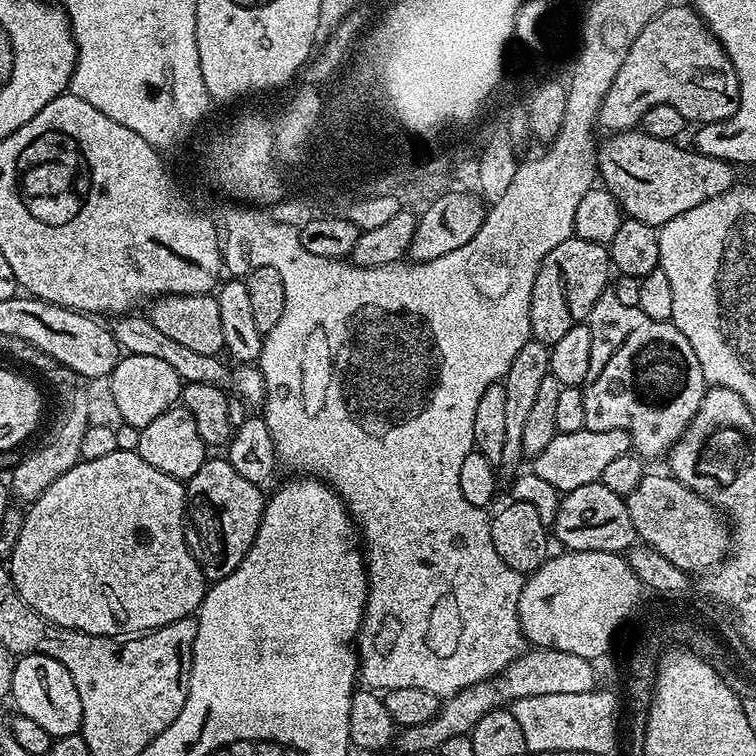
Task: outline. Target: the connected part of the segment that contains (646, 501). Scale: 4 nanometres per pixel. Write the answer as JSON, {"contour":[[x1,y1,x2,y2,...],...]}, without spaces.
{"contour":[[649,471,642,482,638,482,634,494,626,499,630,522,634,522,639,543,649,544,654,550,658,550,658,554,662,554,662,558,674,562,674,566,678,566,683,572,707,573,727,557,730,551,729,521,720,509,706,502,706,498,694,494,694,490,678,482,672,475,659,476,658,473]]}

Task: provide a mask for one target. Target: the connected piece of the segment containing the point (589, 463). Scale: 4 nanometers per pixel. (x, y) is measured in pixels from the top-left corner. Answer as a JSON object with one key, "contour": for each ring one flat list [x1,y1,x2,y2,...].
{"contour":[[585,430,574,434,562,432,552,439,550,446,546,446,542,454,535,456,531,461,530,471,538,474,538,478,543,478,545,482,550,482,550,486,554,486,561,494,578,490,578,486,597,483,602,470,606,470,606,466,610,466,614,458,629,455,631,448,628,447,631,446,632,439,634,439,633,433,626,430,610,430,609,432]]}

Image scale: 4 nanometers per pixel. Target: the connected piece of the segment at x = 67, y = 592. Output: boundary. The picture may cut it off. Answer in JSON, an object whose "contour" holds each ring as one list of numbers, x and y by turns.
{"contour":[[117,450,114,454,106,454,106,458,94,458,93,460,81,460,70,470,66,470,66,474,62,474,54,482,50,482,50,486,46,486,46,490,37,500,31,501,30,507,24,512,24,525,22,526,22,534,18,534,18,542,14,546,10,557,10,571,12,573,12,581,18,590,18,594,28,603,35,612,42,618,46,618,50,624,57,624,63,628,73,628,79,632,86,634,94,634,95,636,115,636,117,638,131,638,141,632,148,632,152,628,161,628,170,622,178,622,178,618,186,618,193,615,199,609,200,604,204,601,204,593,206,591,206,581,202,570,198,566,198,562,193,558,192,551,188,549,188,543,184,541,184,525,186,523,186,488,181,481,176,480,172,476,162,474,162,470,154,470,154,466,150,466,150,462,146,462,141,456,135,452,121,452]]}

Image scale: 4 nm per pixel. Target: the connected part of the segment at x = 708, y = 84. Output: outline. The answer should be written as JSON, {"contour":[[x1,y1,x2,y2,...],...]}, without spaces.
{"contour":[[669,6,634,39,600,107,599,127,615,134,635,129,650,106,674,106,685,122,723,124,740,108,740,80,734,66,702,17,687,6]]}

